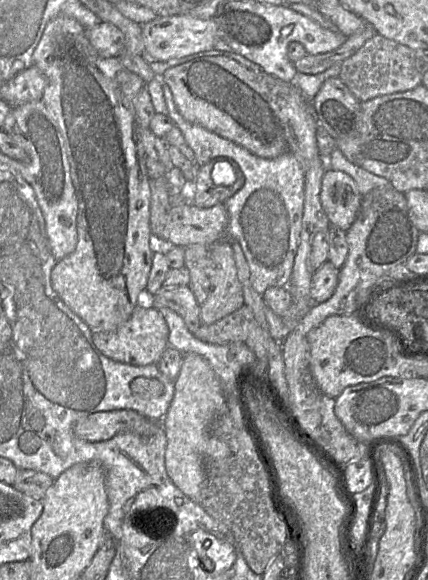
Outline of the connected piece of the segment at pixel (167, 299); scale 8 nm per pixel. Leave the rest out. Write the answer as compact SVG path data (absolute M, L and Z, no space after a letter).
M164 286L153 295L154 308L166 307L182 317L193 334L201 326L200 308L189 286Z

